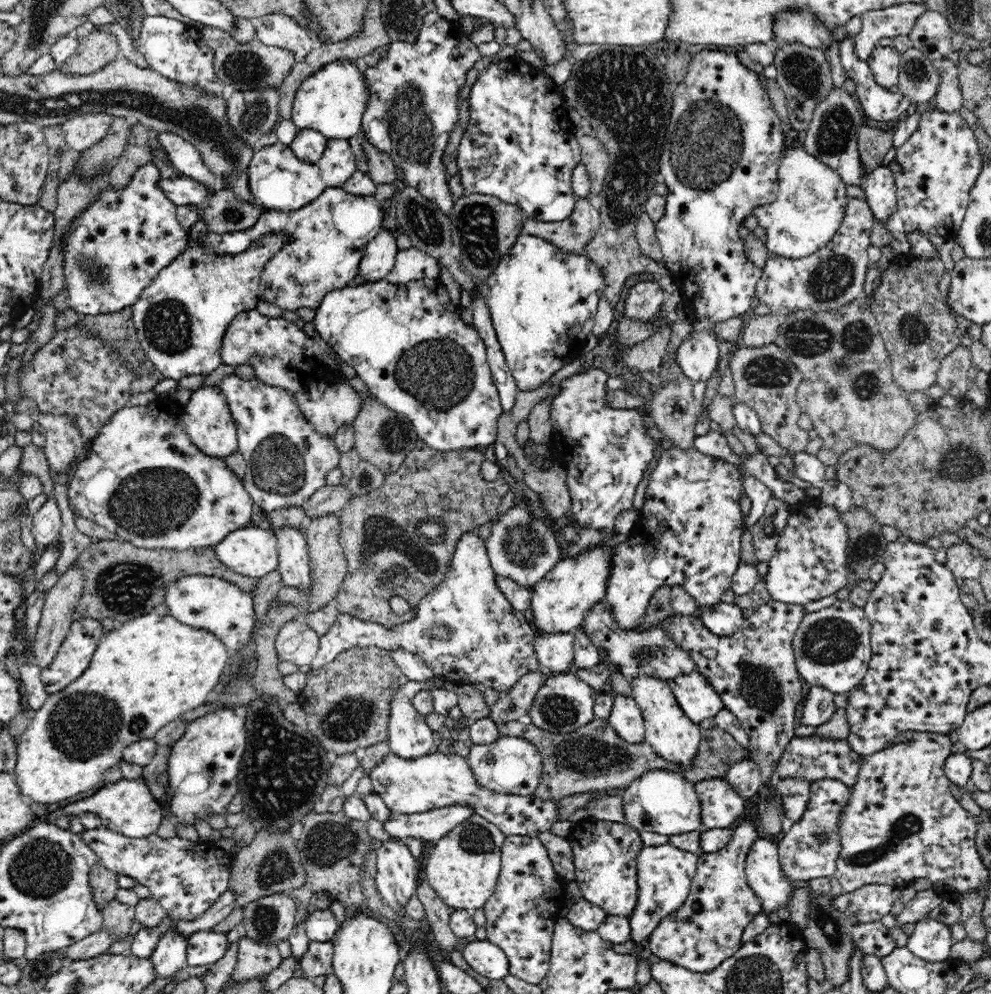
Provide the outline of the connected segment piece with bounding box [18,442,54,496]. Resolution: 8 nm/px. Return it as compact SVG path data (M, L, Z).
M33 442L23 448L22 458L20 458L20 473L30 473L36 475L42 481L42 494L52 496L54 481L50 476L49 462L42 447L36 446Z

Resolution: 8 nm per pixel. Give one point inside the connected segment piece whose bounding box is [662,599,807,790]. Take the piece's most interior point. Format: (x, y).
(754, 671)

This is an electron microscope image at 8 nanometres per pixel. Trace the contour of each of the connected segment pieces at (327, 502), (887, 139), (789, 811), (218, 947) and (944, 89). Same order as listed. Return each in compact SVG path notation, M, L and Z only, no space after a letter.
M324 486L318 489L304 504L302 509L309 518L337 513L344 508L354 494L346 486Z
M867 125L861 126L857 137L859 155L866 176L883 165L884 156L893 147L893 131L884 132Z
M780 778L776 789L780 795L786 823L798 822L810 800L810 781L800 778Z
M204 930L188 936L187 945L187 965L206 966L206 964L213 965L224 956L229 942L226 933Z
M947 57L935 62L941 81L934 95L936 110L946 113L958 111L964 106L963 96L959 87L959 72Z

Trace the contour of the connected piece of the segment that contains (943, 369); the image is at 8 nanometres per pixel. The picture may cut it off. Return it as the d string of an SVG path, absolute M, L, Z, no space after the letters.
M963 345L946 354L937 372L937 385L954 398L964 399L968 386L968 372L972 368L971 350Z

